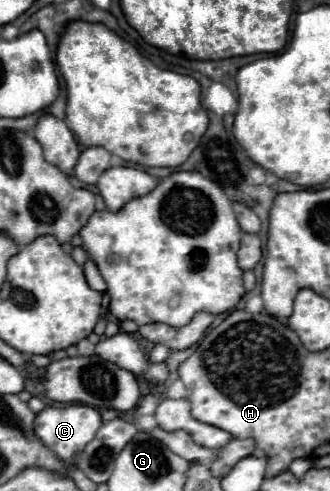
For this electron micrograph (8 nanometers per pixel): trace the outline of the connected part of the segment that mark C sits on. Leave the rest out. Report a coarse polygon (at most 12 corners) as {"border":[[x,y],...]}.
{"border":[[49,406],[35,434],[71,468],[97,434],[99,410]]}

